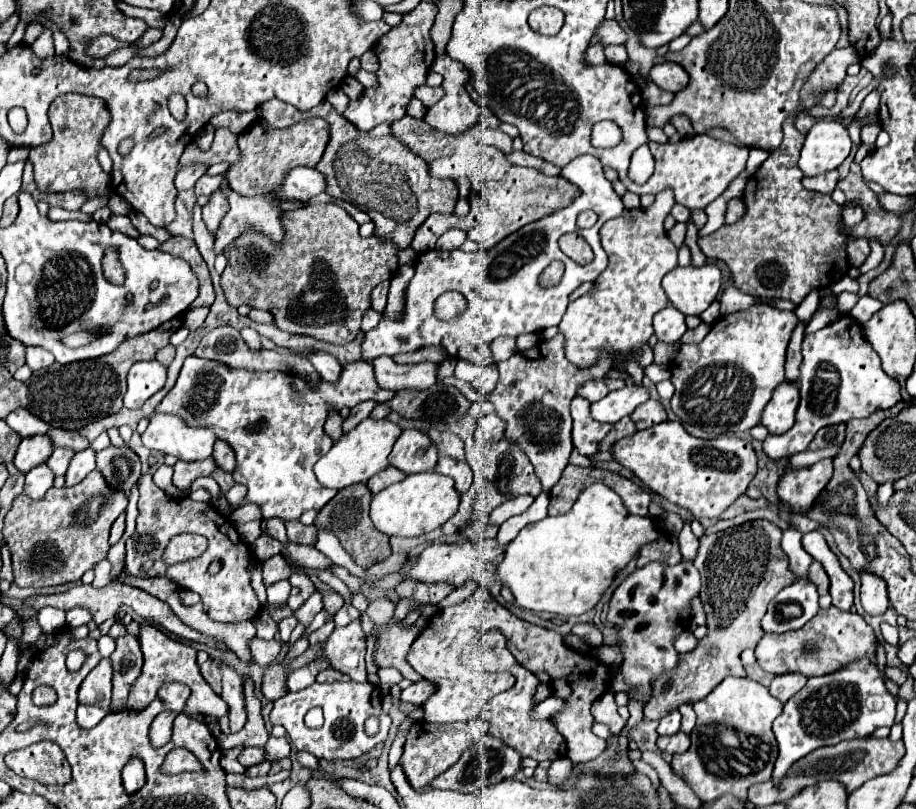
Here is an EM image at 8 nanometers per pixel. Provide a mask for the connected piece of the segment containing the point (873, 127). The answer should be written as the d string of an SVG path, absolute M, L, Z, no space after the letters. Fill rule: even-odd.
M866 123L864 127L862 127L862 143L866 143L866 145L874 145L874 141L876 141L876 137L878 137L878 133L882 131L882 127L878 125L878 123Z

